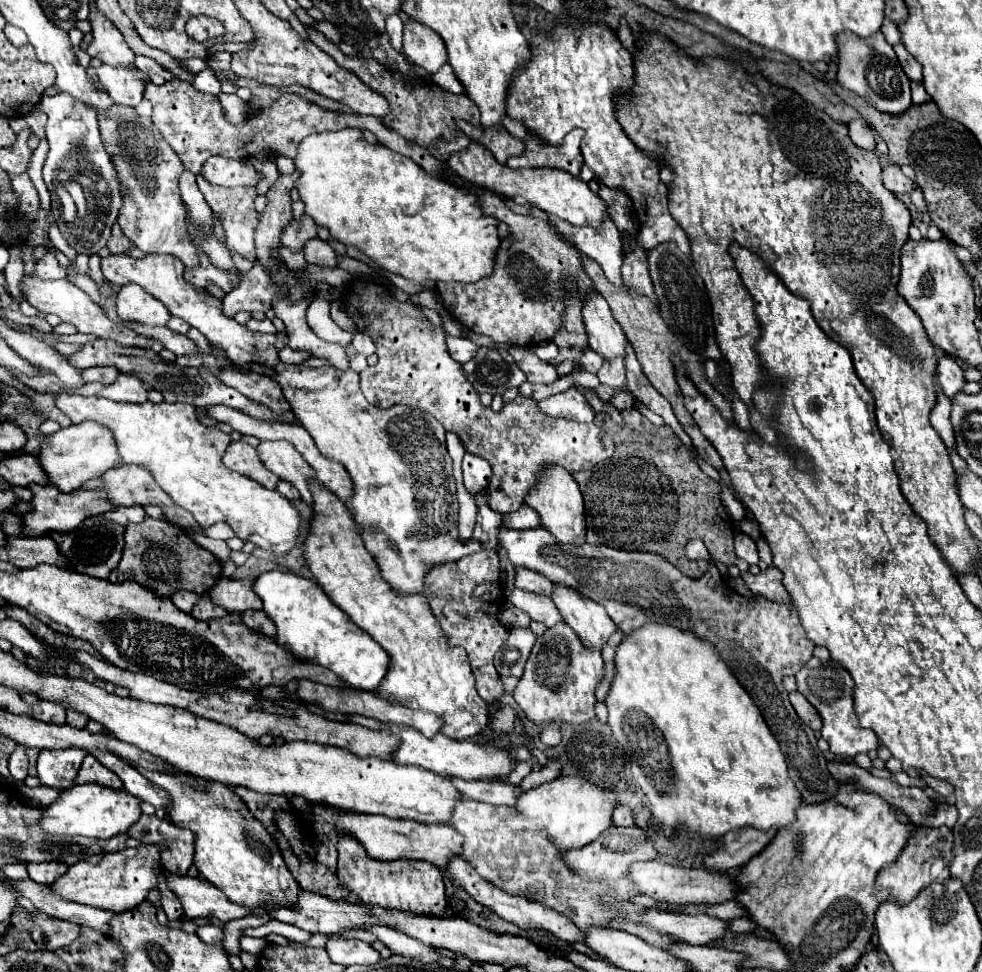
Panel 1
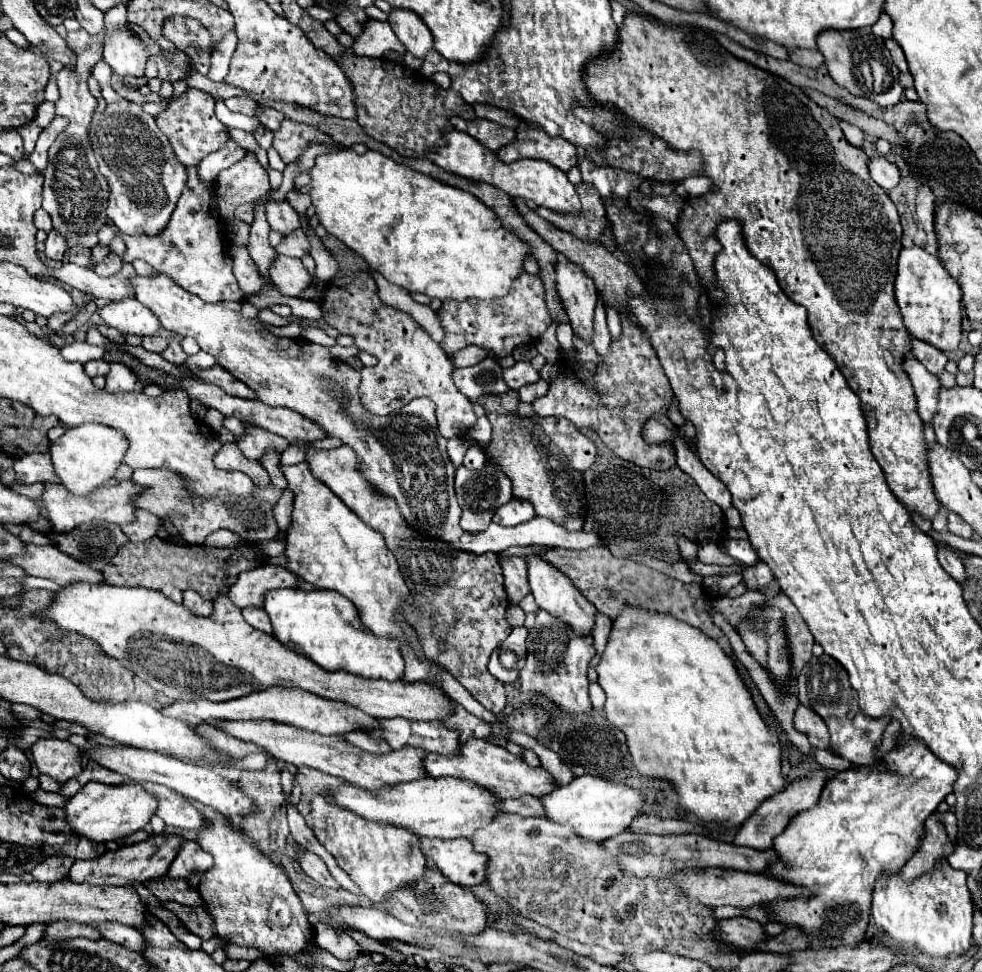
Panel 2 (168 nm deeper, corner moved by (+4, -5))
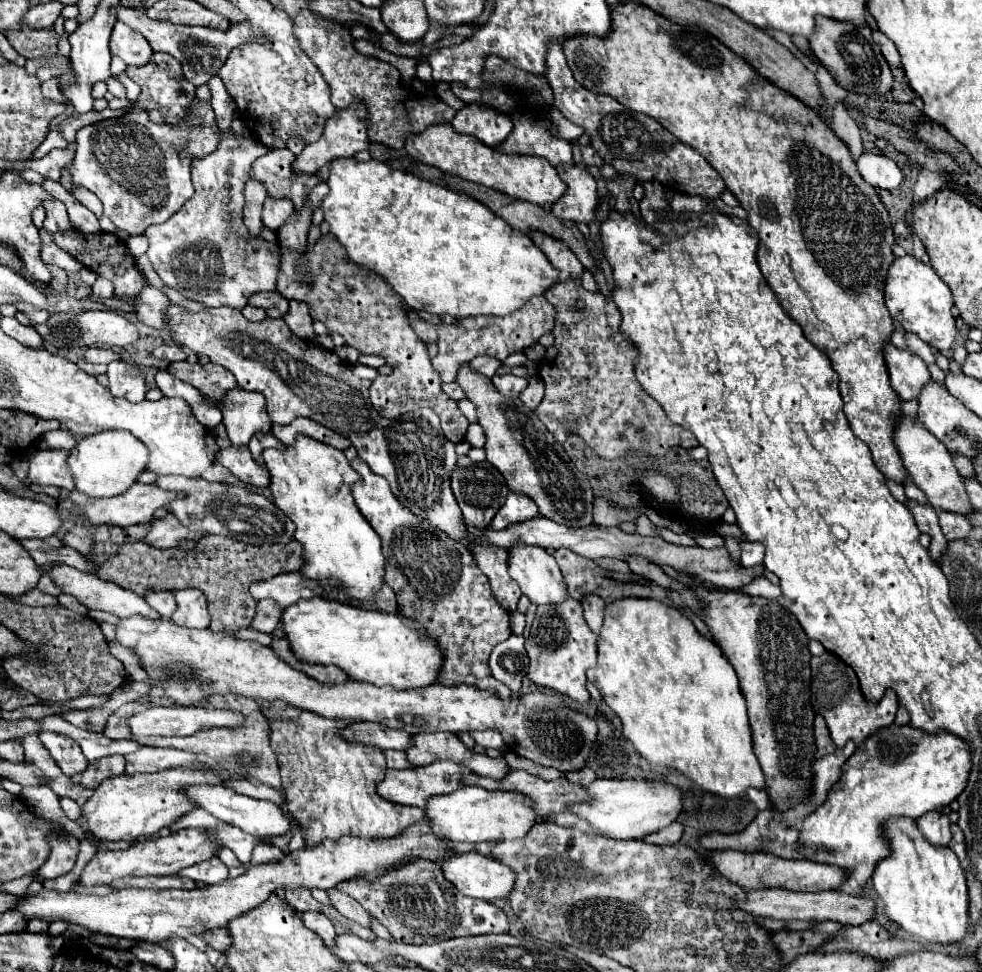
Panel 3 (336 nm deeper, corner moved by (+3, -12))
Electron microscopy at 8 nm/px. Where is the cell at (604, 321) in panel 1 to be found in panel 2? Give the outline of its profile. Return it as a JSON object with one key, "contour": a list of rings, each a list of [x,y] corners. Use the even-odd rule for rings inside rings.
{"contour":[[[563,254],[555,260],[555,286],[569,316],[569,324],[583,340],[593,338],[593,310],[597,302],[597,288],[589,276],[581,272],[581,266],[569,262]]]}

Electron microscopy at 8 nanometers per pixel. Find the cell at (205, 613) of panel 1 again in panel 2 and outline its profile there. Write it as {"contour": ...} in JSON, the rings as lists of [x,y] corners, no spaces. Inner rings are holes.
{"contour":[[[191,588],[183,592],[183,604],[185,604],[191,612],[195,612],[195,614],[199,614],[199,616],[209,616],[209,614],[213,612],[213,602],[205,600],[199,592],[195,592],[195,590],[191,590]]]}

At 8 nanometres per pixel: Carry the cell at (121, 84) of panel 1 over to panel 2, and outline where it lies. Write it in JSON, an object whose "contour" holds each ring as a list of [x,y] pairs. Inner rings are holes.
{"contour":[[[117,6],[105,14],[107,42],[105,42],[105,62],[123,80],[125,76],[143,76],[149,52],[145,42],[129,30],[125,6]]]}

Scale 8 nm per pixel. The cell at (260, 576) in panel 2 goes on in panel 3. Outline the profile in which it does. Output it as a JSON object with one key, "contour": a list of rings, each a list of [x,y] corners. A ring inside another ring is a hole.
{"contour":[[[282,573],[266,581],[256,581],[250,585],[250,595],[254,601],[262,599],[274,599],[278,607],[288,607],[294,605],[300,599],[314,599],[320,597],[324,589],[320,583],[306,579],[302,573]]]}

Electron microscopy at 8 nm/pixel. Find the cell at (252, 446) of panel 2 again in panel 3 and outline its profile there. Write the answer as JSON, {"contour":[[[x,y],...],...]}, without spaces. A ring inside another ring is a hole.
{"contour":[[[236,387],[222,399],[220,409],[224,415],[222,423],[226,425],[228,437],[234,447],[248,445],[254,435],[266,433],[272,427],[262,393]]]}

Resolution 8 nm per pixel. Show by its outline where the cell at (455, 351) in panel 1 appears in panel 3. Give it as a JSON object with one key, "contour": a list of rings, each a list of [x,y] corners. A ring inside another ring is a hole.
{"contour":[[[474,357],[470,363],[468,363],[474,371],[486,375],[486,377],[492,377],[496,373],[496,369],[502,365],[498,359],[494,357]]]}

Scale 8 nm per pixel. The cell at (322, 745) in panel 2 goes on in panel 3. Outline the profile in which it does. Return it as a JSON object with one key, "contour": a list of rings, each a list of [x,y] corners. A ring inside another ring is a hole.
{"contour":[[[434,761],[424,767],[410,767],[410,769],[388,769],[386,777],[378,781],[376,791],[382,799],[392,801],[392,803],[402,803],[402,805],[416,805],[422,807],[426,805],[426,799],[438,793],[452,793],[462,785],[462,775],[470,773],[470,769],[452,763],[452,761]]]}

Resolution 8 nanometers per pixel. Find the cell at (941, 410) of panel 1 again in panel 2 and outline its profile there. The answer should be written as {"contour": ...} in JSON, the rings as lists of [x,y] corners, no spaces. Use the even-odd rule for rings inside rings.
{"contour":[[[911,352],[905,354],[903,370],[909,374],[909,380],[915,390],[917,398],[917,414],[921,420],[931,422],[935,410],[937,410],[937,388],[941,388],[939,378],[931,374]]]}

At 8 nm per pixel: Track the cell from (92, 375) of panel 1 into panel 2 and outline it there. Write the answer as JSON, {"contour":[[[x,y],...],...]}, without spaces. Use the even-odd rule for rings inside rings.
{"contour":[[[91,360],[91,362],[87,362],[85,364],[85,372],[87,372],[87,376],[91,376],[91,378],[95,378],[95,376],[105,376],[107,372],[109,372],[109,364],[105,362],[105,360]]]}

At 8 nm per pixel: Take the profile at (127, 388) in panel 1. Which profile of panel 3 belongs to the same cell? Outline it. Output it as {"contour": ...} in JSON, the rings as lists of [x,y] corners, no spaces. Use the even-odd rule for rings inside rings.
{"contour":[[[112,361],[108,365],[108,379],[110,379],[110,393],[114,397],[128,399],[130,403],[140,403],[146,395],[144,375],[142,371],[126,361]]]}

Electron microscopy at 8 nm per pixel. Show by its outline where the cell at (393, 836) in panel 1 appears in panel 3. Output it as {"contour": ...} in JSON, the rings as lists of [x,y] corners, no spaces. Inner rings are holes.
{"contour":[[[476,851],[454,853],[442,861],[444,877],[466,897],[504,899],[514,885],[514,871]]]}

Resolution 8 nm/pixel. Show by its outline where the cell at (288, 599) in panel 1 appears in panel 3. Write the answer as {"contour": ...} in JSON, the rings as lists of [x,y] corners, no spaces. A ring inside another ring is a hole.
{"contour":[[[310,599],[290,605],[282,613],[282,627],[290,649],[306,665],[336,665],[350,679],[372,685],[390,685],[396,689],[426,687],[436,681],[442,667],[438,645],[426,637],[426,631],[398,613],[368,611],[332,599]]]}

